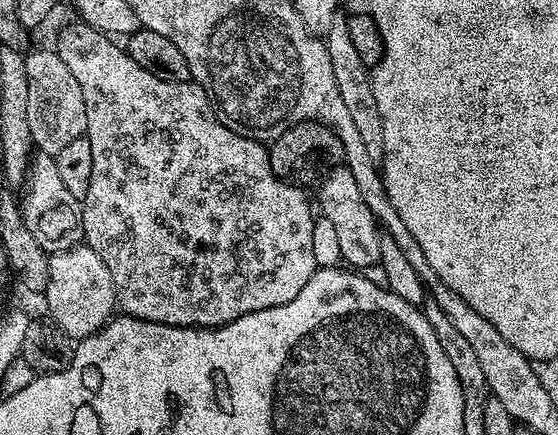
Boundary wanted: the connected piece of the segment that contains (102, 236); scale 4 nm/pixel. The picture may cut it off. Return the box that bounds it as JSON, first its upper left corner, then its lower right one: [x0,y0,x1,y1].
[56,20,320,328]

